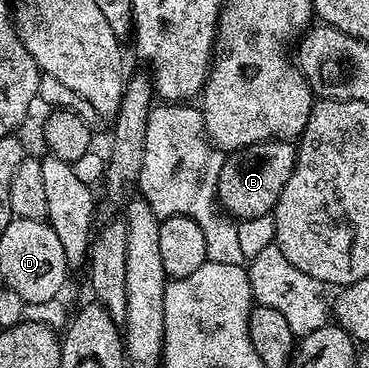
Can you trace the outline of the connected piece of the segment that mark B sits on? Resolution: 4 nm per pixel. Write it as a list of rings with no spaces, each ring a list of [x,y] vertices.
[[[269,139],[226,154],[217,186],[220,210],[237,221],[270,214],[279,201],[279,193],[283,193],[283,185],[287,185],[287,177],[291,177],[296,160],[297,143],[288,139]]]

